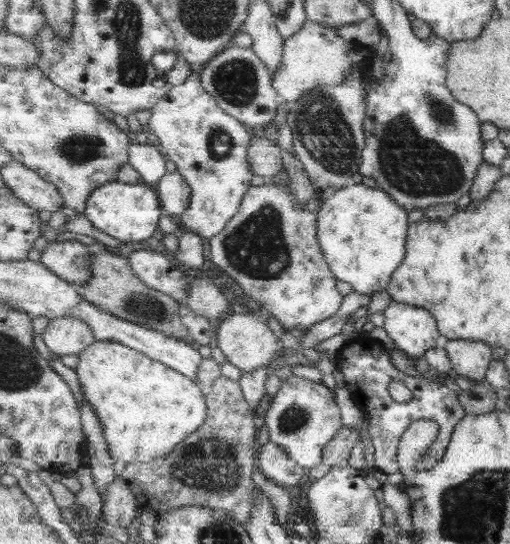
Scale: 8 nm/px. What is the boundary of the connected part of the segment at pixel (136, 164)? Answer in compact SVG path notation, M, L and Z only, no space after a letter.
M133 141L129 149L129 165L132 165L143 183L157 185L167 174L166 159L159 147Z

